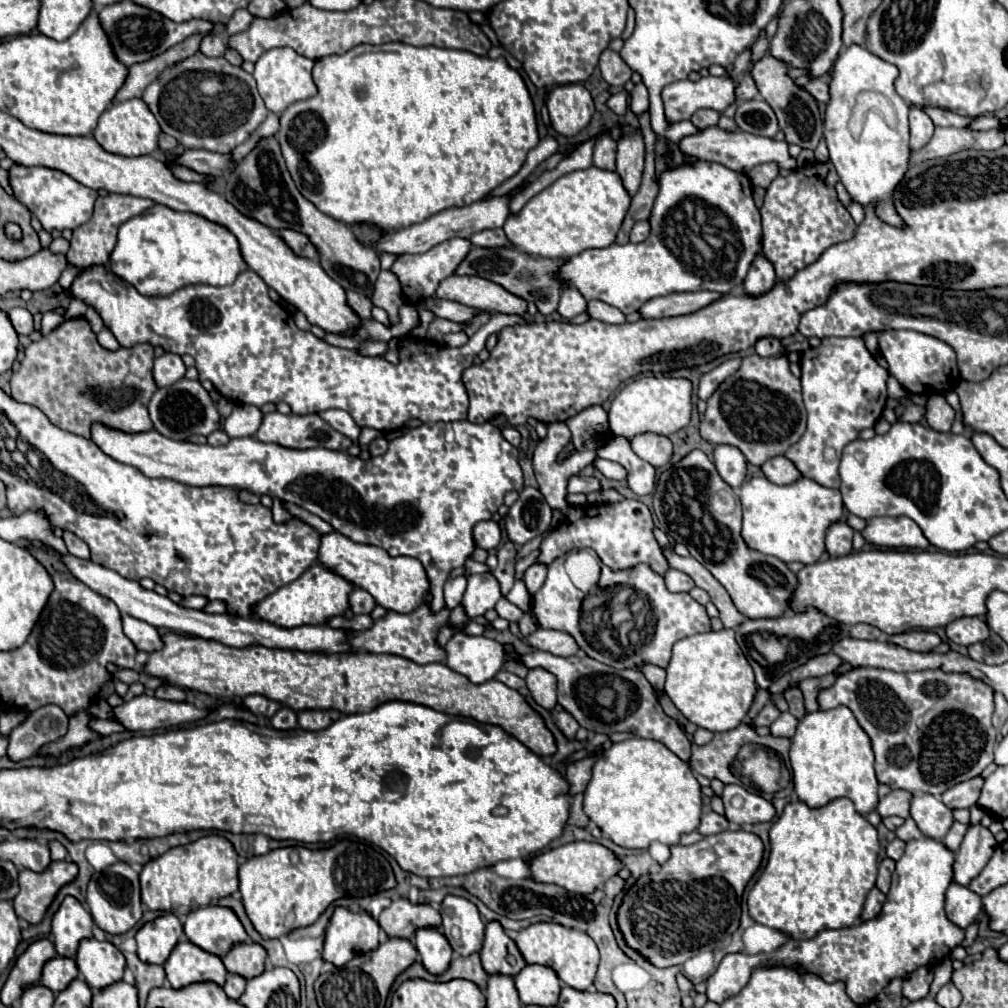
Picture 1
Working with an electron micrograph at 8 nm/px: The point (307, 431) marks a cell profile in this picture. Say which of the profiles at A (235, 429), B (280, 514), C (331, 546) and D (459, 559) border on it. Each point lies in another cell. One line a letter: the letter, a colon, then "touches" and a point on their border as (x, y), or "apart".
A: touches (259, 425)
B: apart
C: apart
D: touches (298, 448)

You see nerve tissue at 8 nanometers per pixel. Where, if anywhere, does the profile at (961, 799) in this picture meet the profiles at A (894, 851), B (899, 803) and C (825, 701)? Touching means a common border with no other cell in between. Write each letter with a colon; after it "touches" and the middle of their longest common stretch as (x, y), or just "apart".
A: apart
B: apart
C: touches (959, 783)

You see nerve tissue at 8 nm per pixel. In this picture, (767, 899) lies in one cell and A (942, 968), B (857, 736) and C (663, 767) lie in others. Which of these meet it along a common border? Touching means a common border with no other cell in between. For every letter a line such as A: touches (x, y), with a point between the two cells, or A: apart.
A: apart
B: touches (831, 801)
C: apart

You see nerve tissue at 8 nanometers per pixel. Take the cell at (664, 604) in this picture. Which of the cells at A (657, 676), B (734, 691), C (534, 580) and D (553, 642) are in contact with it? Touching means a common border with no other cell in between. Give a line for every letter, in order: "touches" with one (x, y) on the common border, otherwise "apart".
A: touches (653, 664)
B: touches (681, 639)
C: touches (543, 581)
D: touches (563, 631)

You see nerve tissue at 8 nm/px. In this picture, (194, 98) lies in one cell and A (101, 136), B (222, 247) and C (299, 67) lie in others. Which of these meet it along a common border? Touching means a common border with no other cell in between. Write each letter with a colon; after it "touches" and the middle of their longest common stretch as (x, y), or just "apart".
A: touches (152, 113)
B: apart
C: touches (259, 93)

